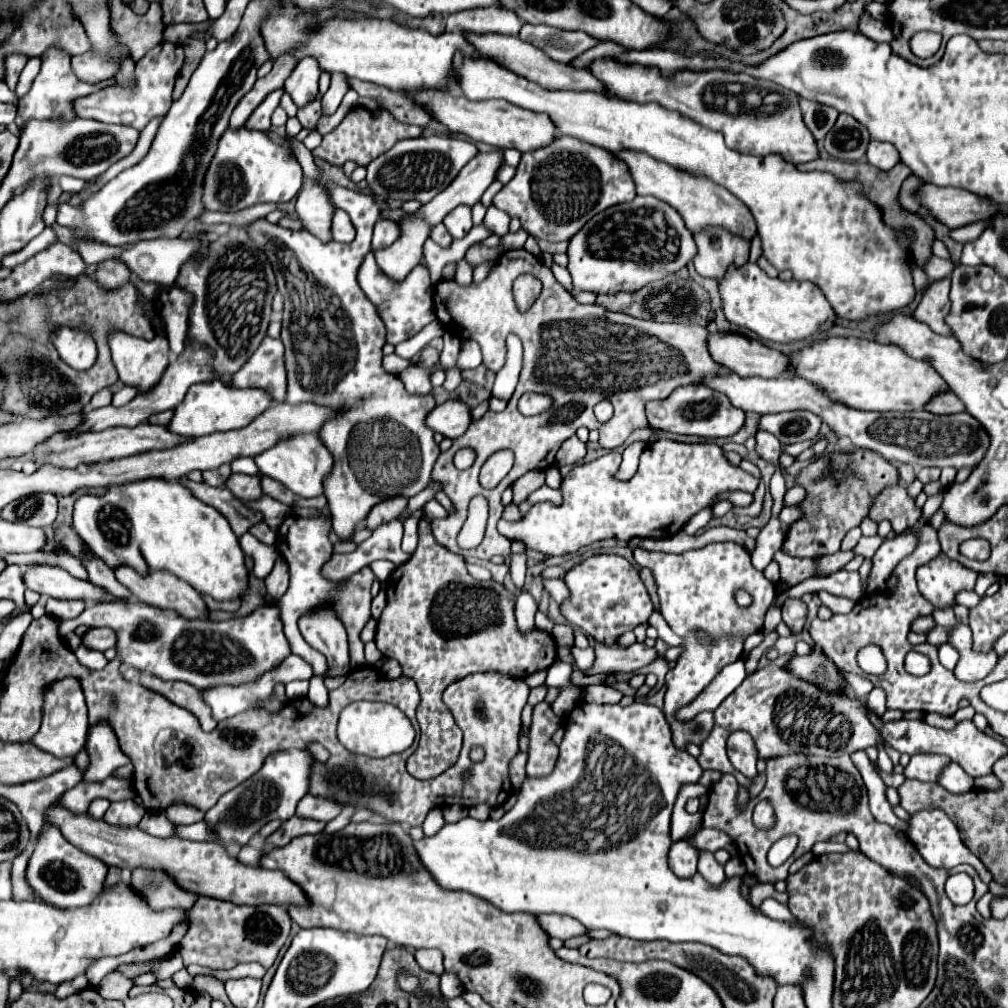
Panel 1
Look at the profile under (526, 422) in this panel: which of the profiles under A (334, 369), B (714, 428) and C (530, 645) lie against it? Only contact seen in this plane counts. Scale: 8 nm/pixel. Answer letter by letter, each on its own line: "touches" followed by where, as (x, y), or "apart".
A: touches (434, 466)
B: touches (664, 398)
C: touches (443, 545)

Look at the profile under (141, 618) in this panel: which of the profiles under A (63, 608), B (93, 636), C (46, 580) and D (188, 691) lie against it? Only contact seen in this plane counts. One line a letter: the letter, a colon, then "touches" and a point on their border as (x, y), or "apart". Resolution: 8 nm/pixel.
A: touches (75, 617)
B: touches (110, 629)
C: touches (101, 602)
D: touches (171, 680)

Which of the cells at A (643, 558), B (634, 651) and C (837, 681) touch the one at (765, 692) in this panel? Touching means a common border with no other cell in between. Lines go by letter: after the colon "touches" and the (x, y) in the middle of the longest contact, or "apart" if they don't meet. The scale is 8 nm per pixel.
A: touches (711, 729)
B: apart
C: touches (811, 684)

